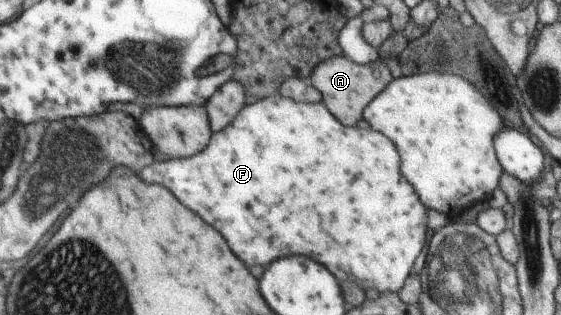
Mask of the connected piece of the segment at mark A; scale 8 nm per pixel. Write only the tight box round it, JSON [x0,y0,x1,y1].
[308,54,392,127]

